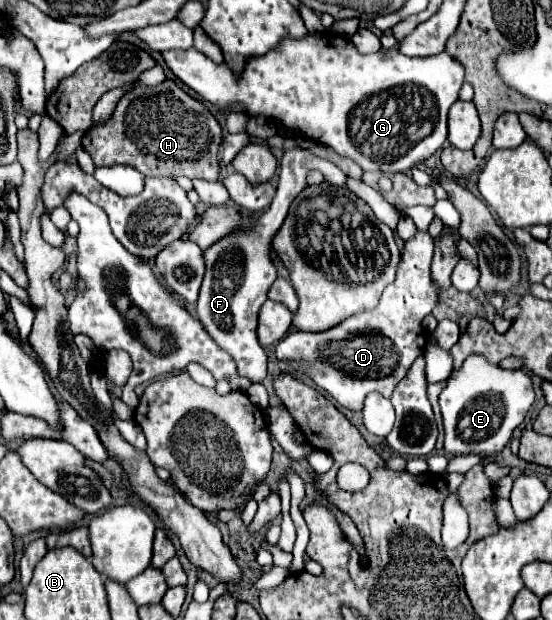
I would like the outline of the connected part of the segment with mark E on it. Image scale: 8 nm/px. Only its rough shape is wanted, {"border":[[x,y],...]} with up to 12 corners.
{"border":[[471,354],[439,394],[445,450],[499,454],[535,392]]}

